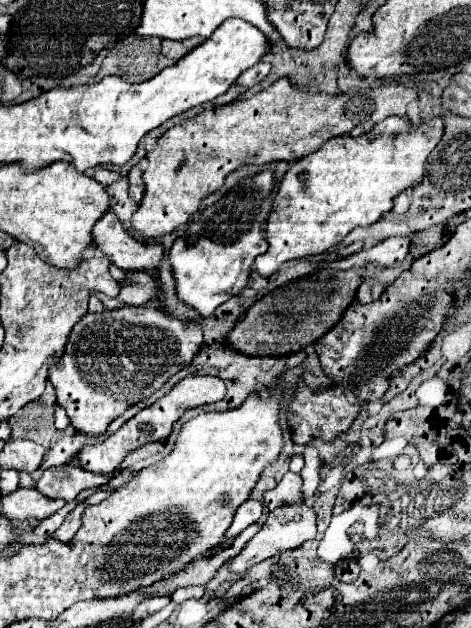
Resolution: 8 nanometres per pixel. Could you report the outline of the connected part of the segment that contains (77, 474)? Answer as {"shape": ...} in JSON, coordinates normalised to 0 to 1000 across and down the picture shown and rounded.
{"shape":[[[159,732],[138,742],[108,742],[91,748],[91,758],[79,764],[74,780],[108,796],[138,796],[155,799],[159,790],[180,777],[210,777],[231,768],[231,758],[197,755],[176,748]]]}

